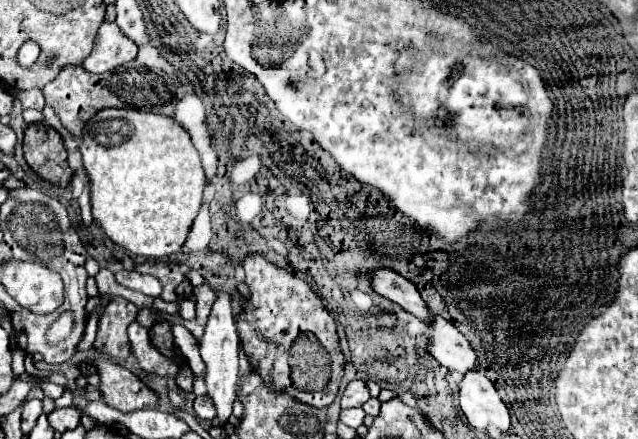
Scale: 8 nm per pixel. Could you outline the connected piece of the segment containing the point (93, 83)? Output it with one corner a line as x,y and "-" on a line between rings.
69,65
49,85
43,87
43,95
45,95
45,103
51,105
59,115
63,127
75,137
81,137
83,121
93,117
95,109
101,109
101,107
137,109
129,105
129,79
131,77
119,77
119,71
93,75
93,73
87,73
83,67

